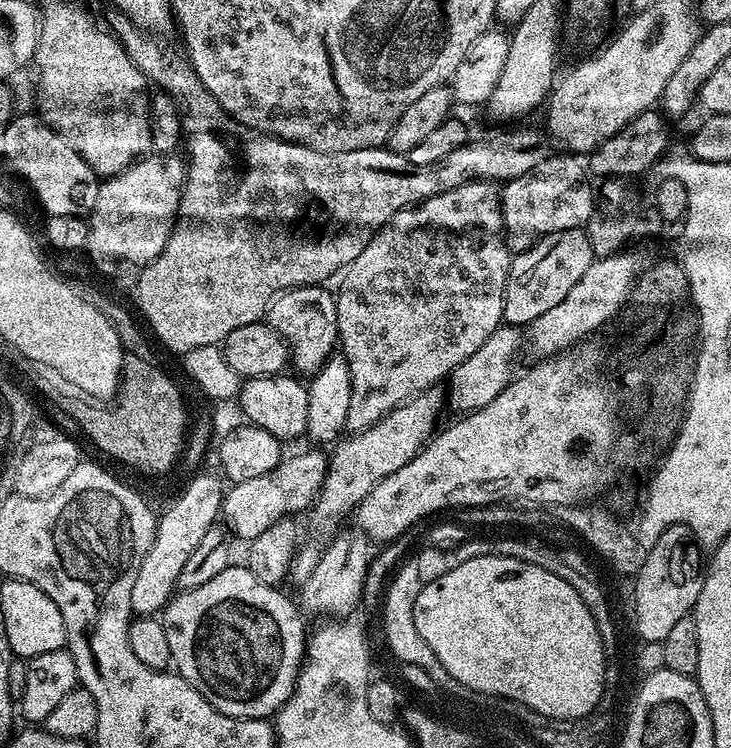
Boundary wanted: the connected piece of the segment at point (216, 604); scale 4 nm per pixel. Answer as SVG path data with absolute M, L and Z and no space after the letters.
M229 566L222 574L214 574L210 582L194 586L194 590L177 591L164 608L162 619L175 671L222 714L239 720L272 718L294 690L304 662L306 631L301 609L296 609L291 598L280 591L254 578L247 566Z

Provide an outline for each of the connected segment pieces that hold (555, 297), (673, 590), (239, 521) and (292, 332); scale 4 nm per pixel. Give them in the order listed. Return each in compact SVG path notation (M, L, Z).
M584 228L562 230L544 236L532 248L513 255L510 274L506 282L504 299L504 324L508 326L527 326L534 323L546 310L551 310L566 298L573 286L586 274L593 262L590 238Z
M675 524L667 528L658 538L658 542L654 542L654 546L647 549L640 566L640 572L636 576L635 635L641 641L648 641L650 643L663 642L666 634L670 634L670 629L681 618L686 618L695 609L696 603L698 602L698 594L704 585L700 555L702 555L702 549L699 542L696 541L690 529L681 524Z
M300 452L297 456L288 454L269 473L233 483L224 494L223 523L235 539L237 536L241 542L247 542L258 538L258 534L262 534L266 526L272 526L274 522L295 517L295 512L307 513L322 490L328 474L328 462L329 457L325 453L324 456L320 452Z
M307 284L305 288L286 288L283 292L280 293L280 295L275 296L272 300L272 303L268 306L268 311L266 313L266 322L270 325L270 327L273 328L273 330L275 330L275 332L280 333L281 338L288 341L288 346L290 349L290 364L293 369L295 367L297 368L297 370L295 369L297 373L308 372L307 374L315 374L337 351L340 335L338 334L338 314L336 313L336 298L331 291L328 293L326 289L327 287L317 286L315 284Z

